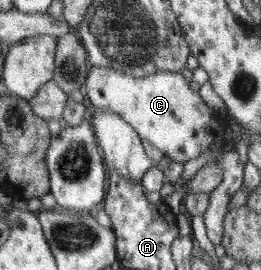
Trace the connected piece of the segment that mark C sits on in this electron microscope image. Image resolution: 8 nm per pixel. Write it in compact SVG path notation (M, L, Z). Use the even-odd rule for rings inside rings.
M93 65L89 68L84 84L86 100L90 106L118 114L134 128L143 142L149 142L172 160L185 164L189 159L200 157L204 153L204 149L208 149L208 147L220 152L221 156L218 156L215 162L208 165L215 164L221 169L222 183L217 188L217 192L210 195L207 211L203 215L207 237L212 244L218 245L224 239L224 219L229 211L228 206L233 203L234 195L243 187L243 168L245 165L240 162L236 147L232 143L224 141L229 119L226 115L215 115L210 107L200 99L200 95L188 87L188 83L180 72L175 71L159 71L159 73L144 77L134 77L130 73L117 71L111 67Z

